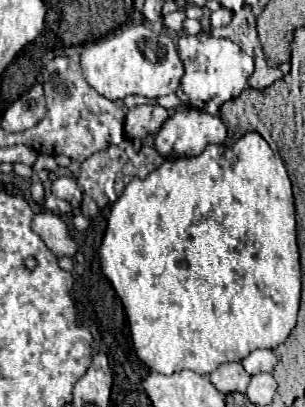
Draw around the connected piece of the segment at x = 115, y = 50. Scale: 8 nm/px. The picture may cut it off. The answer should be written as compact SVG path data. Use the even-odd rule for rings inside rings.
M145 24L123 26L97 42L85 44L81 68L91 88L107 100L123 100L129 94L155 100L157 96L173 94L183 78L183 64L173 40L167 34L155 34Z

